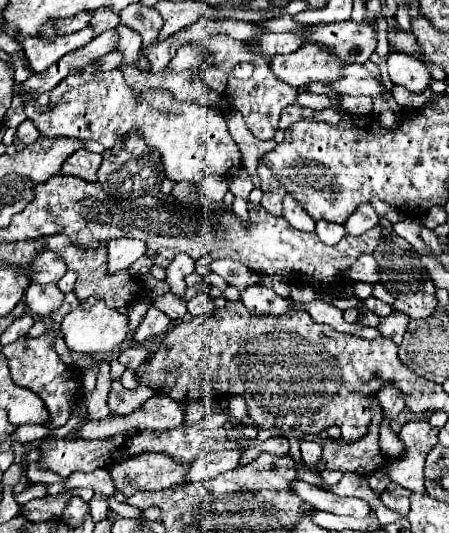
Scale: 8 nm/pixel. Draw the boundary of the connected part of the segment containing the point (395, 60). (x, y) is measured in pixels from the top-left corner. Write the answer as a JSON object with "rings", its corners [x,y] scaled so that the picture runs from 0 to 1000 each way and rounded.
{"rings":[[[871,98],[862,113],[862,128],[880,158],[893,158],[924,176],[942,176],[964,150],[960,135],[938,113],[898,98]]]}

